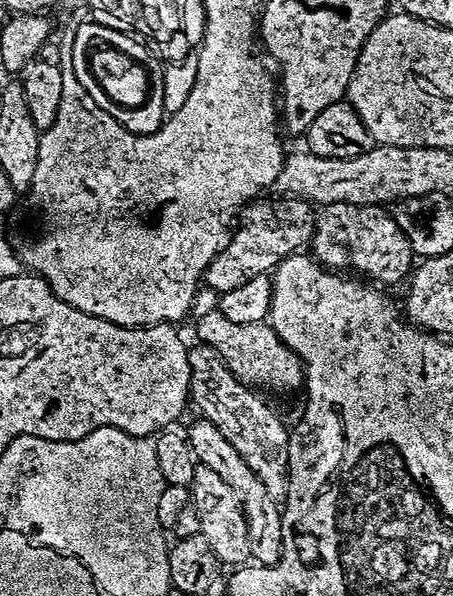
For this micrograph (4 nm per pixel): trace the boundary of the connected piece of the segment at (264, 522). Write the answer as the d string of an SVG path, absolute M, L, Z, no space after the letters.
M197 418L194 424L188 425L188 430L191 450L195 454L197 463L215 470L215 474L219 474L219 478L223 478L223 482L227 482L227 486L235 490L235 498L239 498L243 506L250 557L254 561L257 559L261 564L280 565L283 548L283 522L281 521L282 505L278 497L267 491L267 486L263 486L259 474L255 474L255 470L251 470L251 466L247 466L243 458L239 458L239 450L235 450L235 446L231 446L231 442L227 442L227 438L223 438L223 434L219 434L219 430L209 420Z

